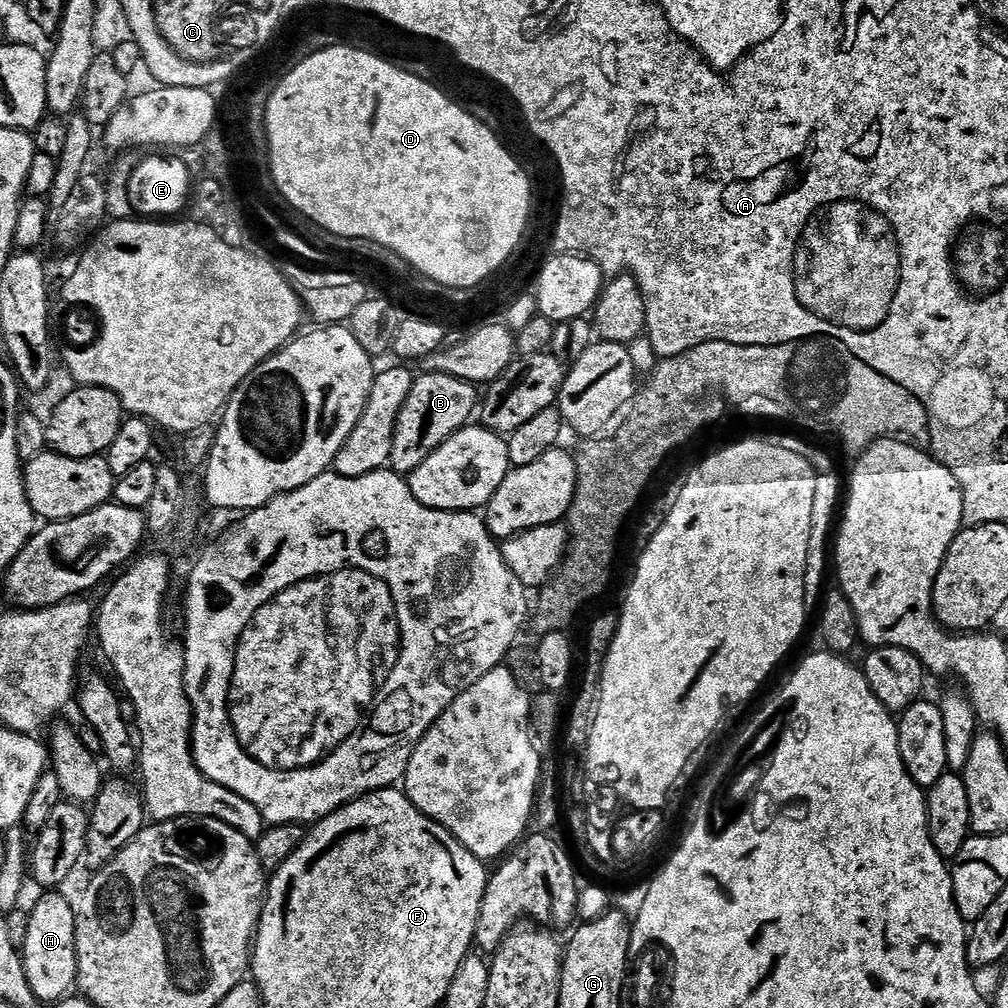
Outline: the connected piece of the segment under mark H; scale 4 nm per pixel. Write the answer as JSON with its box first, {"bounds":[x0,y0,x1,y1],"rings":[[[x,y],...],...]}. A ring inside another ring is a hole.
{"bounds":[22,891,76,1006],"rings":[[[49,891],[27,913],[26,938],[22,945],[26,982],[30,982],[36,999],[48,1006],[65,999],[76,982],[76,909],[60,894]]]}

